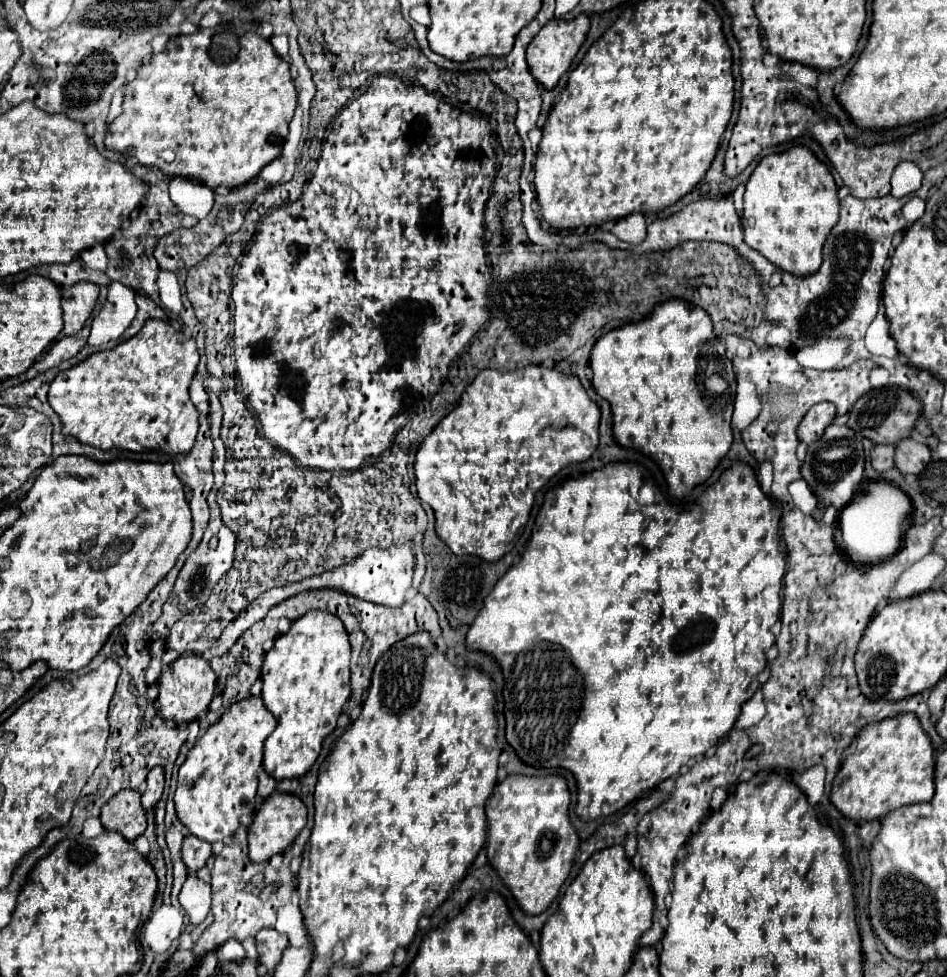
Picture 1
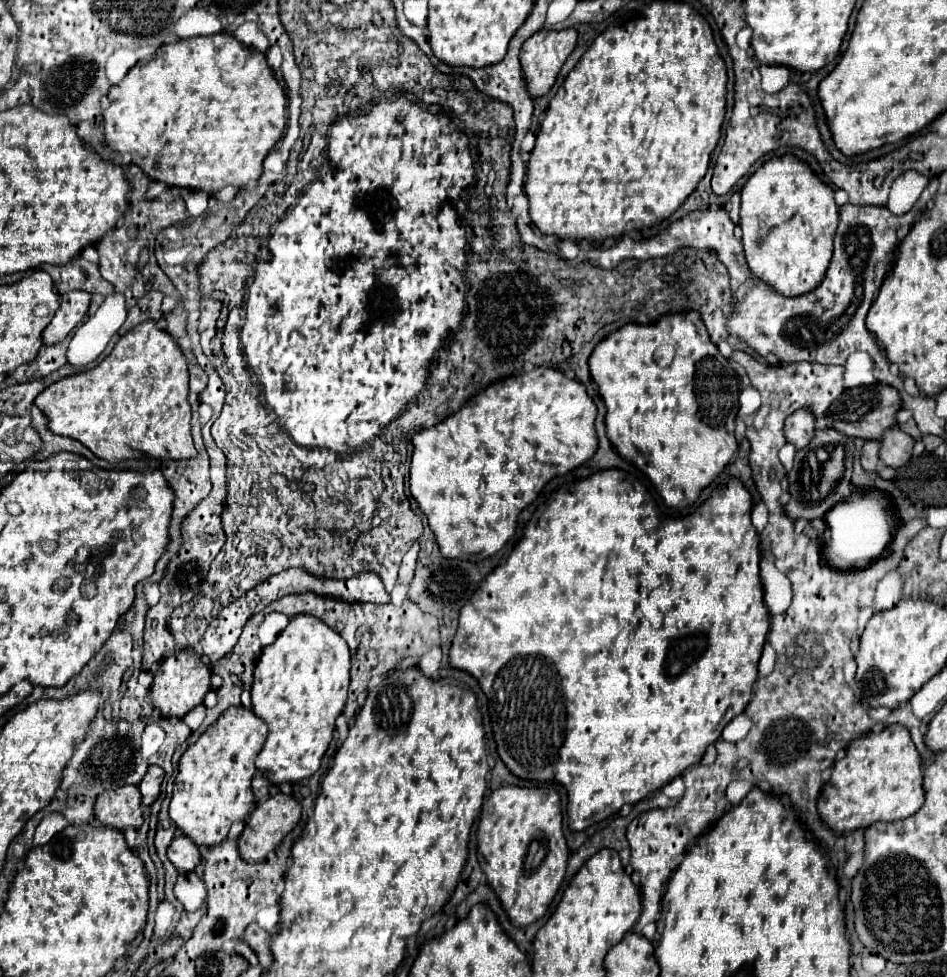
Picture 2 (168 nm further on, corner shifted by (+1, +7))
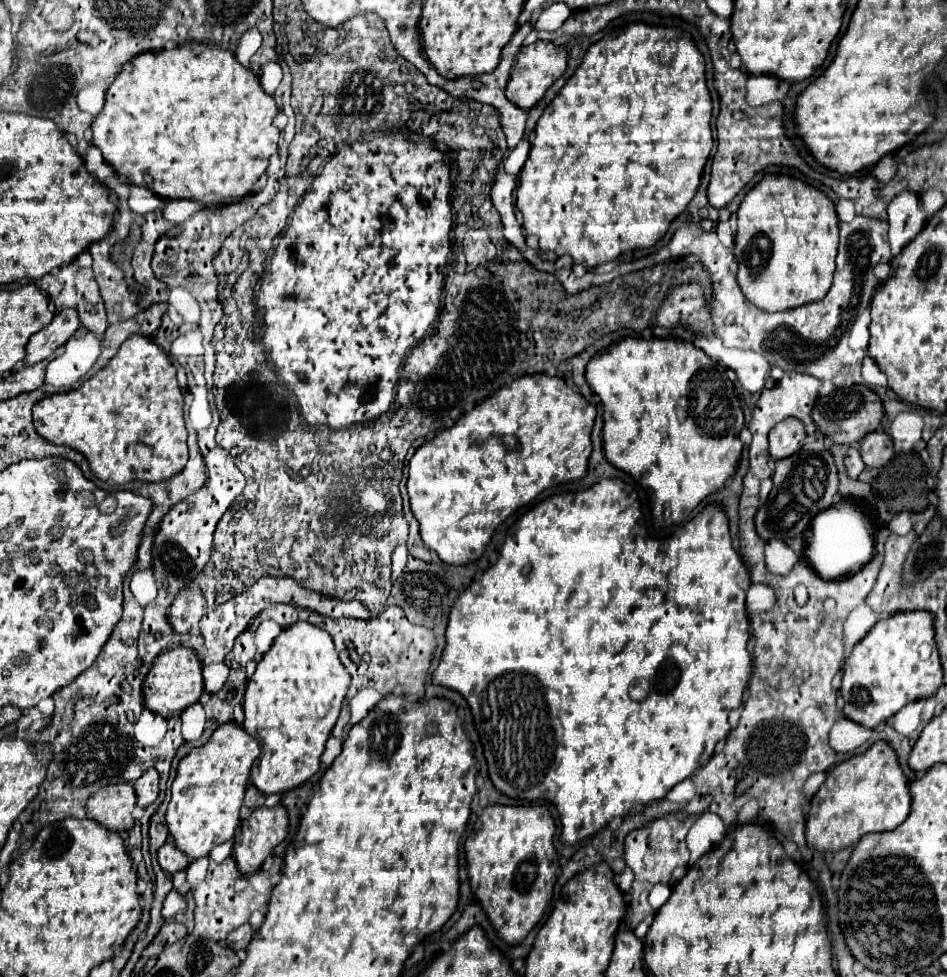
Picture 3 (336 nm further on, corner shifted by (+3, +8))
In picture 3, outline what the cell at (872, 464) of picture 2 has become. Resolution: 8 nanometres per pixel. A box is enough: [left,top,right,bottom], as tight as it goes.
[846,445,866,479]

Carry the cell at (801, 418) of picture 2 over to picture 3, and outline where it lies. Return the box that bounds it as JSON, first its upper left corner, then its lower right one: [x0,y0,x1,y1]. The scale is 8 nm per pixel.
[770,417,806,459]

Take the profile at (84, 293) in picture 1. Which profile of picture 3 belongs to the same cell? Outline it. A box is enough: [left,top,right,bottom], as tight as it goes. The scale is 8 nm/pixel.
[26,309,80,365]

